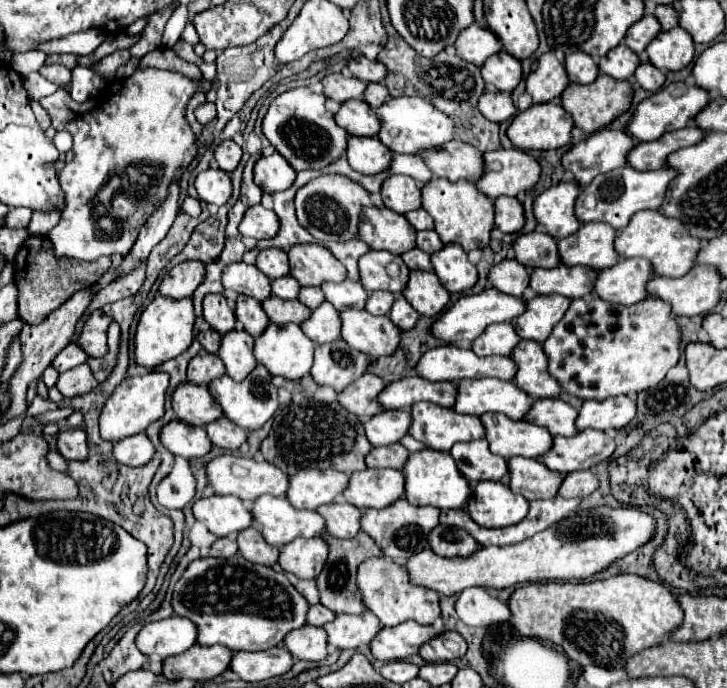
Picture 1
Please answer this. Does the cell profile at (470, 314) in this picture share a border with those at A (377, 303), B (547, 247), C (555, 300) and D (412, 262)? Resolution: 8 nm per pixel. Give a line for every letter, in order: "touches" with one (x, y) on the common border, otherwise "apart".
A: apart
B: apart
C: touches (522, 313)
D: apart

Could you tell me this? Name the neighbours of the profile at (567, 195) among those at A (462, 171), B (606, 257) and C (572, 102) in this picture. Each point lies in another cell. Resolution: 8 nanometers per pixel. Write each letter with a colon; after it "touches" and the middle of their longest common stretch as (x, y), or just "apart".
A: apart
B: touches (572, 233)
C: apart

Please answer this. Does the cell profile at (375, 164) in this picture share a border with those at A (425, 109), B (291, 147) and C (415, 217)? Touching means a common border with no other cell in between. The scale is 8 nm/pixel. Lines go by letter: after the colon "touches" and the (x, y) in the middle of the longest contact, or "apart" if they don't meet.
A: touches (384, 144)
B: touches (346, 145)
C: apart

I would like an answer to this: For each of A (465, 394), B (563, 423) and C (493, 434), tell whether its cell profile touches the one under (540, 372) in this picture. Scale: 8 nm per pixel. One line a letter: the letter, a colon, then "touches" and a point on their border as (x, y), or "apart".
A: touches (524, 391)
B: touches (546, 397)
C: apart

